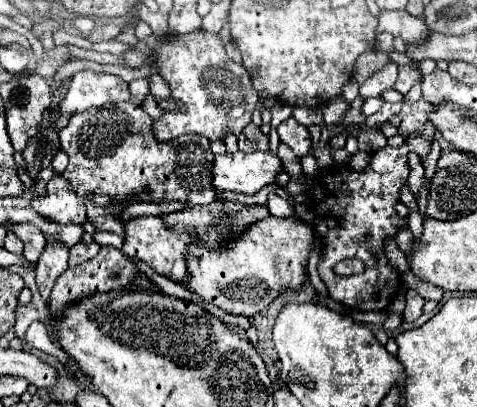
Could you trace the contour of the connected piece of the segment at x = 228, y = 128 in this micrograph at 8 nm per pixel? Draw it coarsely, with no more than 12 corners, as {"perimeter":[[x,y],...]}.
{"perimeter":[[219,34],[167,36],[153,52],[171,98],[159,142],[225,142],[259,96]]}

